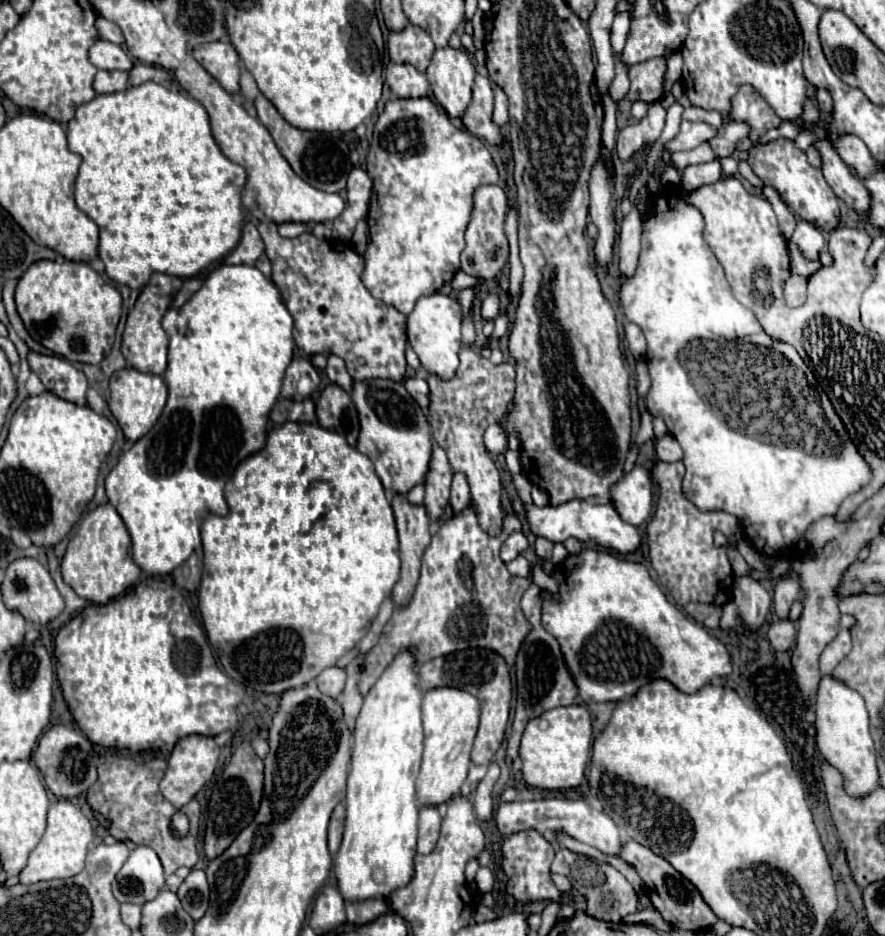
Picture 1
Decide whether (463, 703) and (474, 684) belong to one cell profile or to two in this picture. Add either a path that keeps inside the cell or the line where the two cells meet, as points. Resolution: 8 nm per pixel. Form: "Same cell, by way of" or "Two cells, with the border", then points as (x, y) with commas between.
Two cells, with the border (424, 693), (434, 690), (436, 687), (451, 687), (459, 688), (459, 690), (467, 691), (475, 696), (480, 706), (479, 727), (475, 740)

